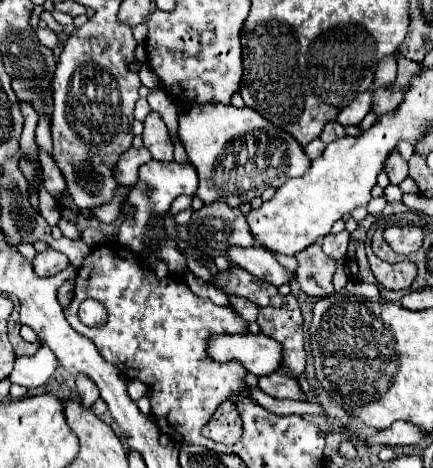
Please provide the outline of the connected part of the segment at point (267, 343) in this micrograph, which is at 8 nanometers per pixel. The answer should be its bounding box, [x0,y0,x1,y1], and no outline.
[207,334,281,376]

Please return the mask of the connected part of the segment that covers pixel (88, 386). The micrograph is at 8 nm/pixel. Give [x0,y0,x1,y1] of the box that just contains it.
[75,376,99,408]

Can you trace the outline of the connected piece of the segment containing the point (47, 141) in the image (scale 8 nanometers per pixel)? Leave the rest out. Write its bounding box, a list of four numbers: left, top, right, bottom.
[35,116,51,156]

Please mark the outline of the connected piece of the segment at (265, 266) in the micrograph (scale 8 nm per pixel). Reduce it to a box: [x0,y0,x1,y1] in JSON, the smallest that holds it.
[227,246,293,286]

